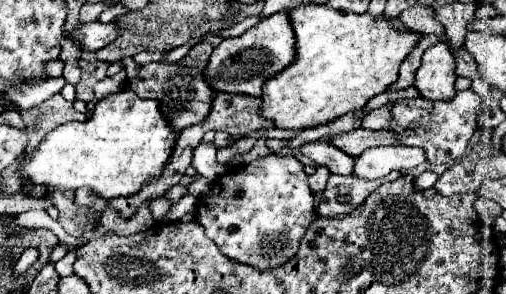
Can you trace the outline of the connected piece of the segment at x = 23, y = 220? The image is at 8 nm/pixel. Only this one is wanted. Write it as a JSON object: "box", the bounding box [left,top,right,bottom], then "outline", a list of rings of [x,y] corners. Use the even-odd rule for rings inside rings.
{"box":[16,210,80,249],"outline":[[[31,210],[16,215],[18,225],[28,229],[46,228],[51,230],[60,242],[65,242],[71,249],[80,248],[77,238],[69,235],[57,220],[52,219],[45,210]]]}

